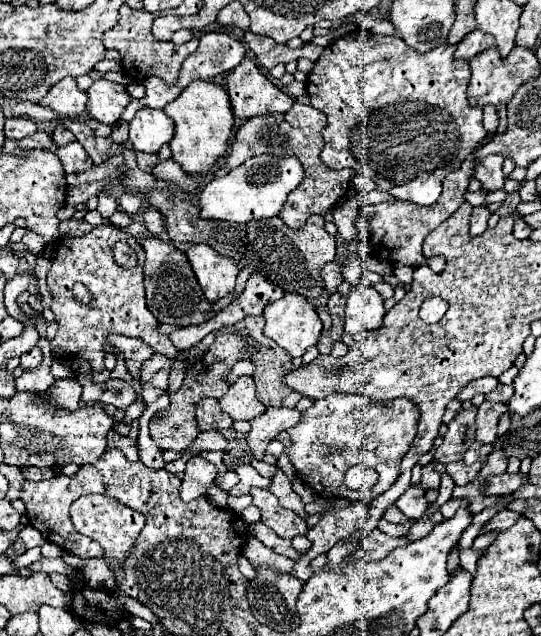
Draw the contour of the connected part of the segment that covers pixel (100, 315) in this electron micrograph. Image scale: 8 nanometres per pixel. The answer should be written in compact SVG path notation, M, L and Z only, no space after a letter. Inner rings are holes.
M101 224L91 232L77 236L77 238L59 238L55 244L55 256L51 260L51 270L47 274L47 286L51 288L53 304L51 310L59 324L57 336L51 340L53 350L63 350L71 356L87 358L93 370L103 370L103 348L107 346L107 334L125 334L125 336L139 336L143 338L155 352L175 358L177 348L171 340L157 330L157 318L147 310L145 304L145 284L143 284L143 264L145 252L143 246L131 234L123 232L113 224ZM117 240L125 240L139 256L135 268L121 268L113 262L111 246ZM75 282L83 282L93 292L95 304L83 306L73 298Z

